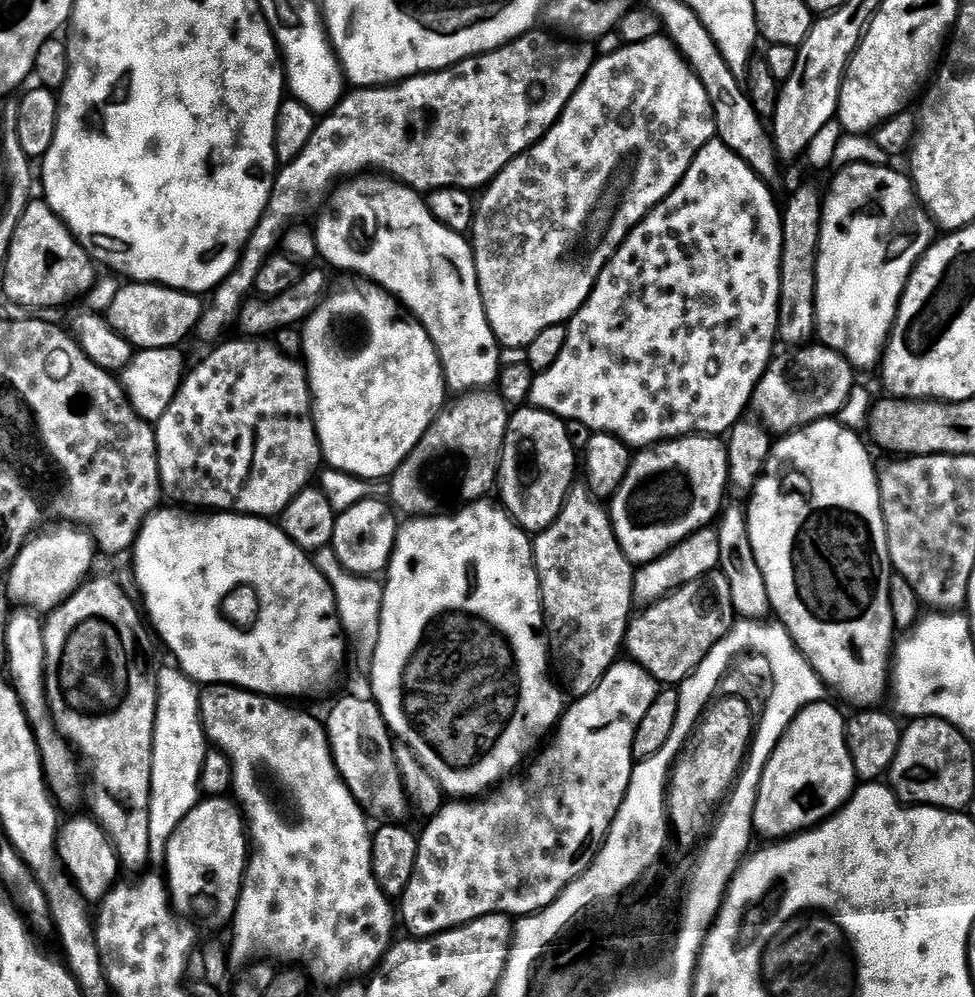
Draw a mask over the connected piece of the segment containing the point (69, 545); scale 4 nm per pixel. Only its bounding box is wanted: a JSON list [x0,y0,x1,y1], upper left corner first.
[10,526,98,614]

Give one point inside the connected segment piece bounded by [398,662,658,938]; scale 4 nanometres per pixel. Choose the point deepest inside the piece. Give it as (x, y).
(512, 852)

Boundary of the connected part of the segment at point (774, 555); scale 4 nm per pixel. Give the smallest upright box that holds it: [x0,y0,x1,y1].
[746,418,894,706]

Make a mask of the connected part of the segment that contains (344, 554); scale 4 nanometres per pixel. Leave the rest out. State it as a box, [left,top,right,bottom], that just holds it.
[330,498,398,576]

